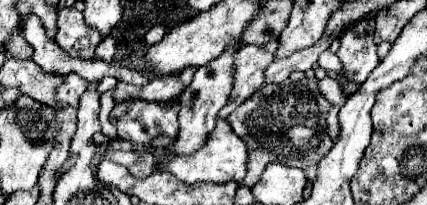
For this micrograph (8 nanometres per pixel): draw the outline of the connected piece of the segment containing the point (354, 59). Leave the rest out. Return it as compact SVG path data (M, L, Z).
M364 18L340 36L340 48L336 56L342 62L342 78L354 82L356 90L380 62L372 34L374 22L370 18Z

